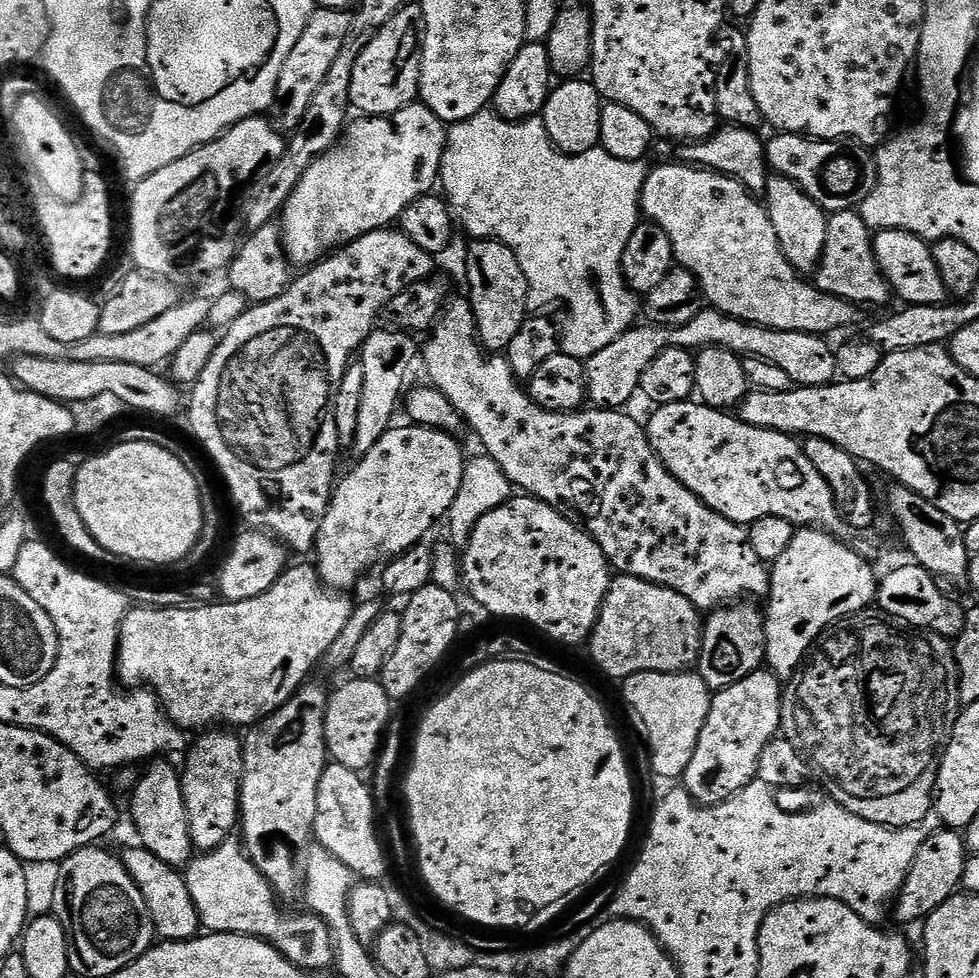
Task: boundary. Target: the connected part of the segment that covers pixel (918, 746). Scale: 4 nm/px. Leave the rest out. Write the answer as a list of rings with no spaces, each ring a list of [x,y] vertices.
[[[865,610],[862,612],[855,612],[853,616],[845,616],[844,619],[837,622],[837,624],[827,628],[825,632],[817,638],[814,647],[809,651],[806,659],[801,663],[800,667],[796,669],[791,679],[787,681],[780,702],[780,732],[782,733],[783,739],[789,740],[789,742],[795,746],[797,756],[803,758],[805,765],[807,765],[811,771],[813,768],[813,770],[820,775],[820,780],[824,783],[825,790],[832,795],[829,797],[831,797],[835,803],[842,805],[846,810],[850,810],[850,814],[858,814],[858,818],[866,818],[866,822],[874,822],[875,824],[886,826],[887,828],[909,828],[918,822],[922,822],[926,818],[926,814],[933,811],[934,793],[936,791],[936,775],[940,769],[940,758],[944,749],[948,747],[948,742],[952,735],[952,727],[956,725],[956,717],[960,715],[961,711],[960,671],[956,665],[956,653],[953,645],[949,643],[945,637],[939,636],[937,632],[923,632],[920,628],[911,628],[909,624],[903,624],[900,620],[895,620],[895,618],[885,612],[879,610]]]

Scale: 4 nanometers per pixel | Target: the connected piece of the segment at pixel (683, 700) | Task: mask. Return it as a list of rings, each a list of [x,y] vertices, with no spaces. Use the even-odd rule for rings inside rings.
[[[695,671],[643,672],[623,681],[624,700],[644,727],[644,740],[652,755],[652,768],[664,780],[676,782],[683,777],[698,746],[702,726],[706,726],[713,693],[708,683]]]

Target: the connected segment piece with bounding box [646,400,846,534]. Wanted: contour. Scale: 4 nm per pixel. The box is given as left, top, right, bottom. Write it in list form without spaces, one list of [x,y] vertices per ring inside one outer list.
[[[692,400],[662,404],[653,412],[656,413],[649,420],[646,420],[646,431],[654,454],[658,454],[658,458],[664,463],[666,470],[670,470],[670,474],[674,474],[674,478],[678,478],[678,482],[682,482],[682,486],[686,486],[686,490],[693,492],[707,508],[722,514],[722,518],[730,518],[730,522],[747,526],[758,522],[758,518],[770,518],[773,516],[774,518],[786,518],[786,522],[797,526],[811,526],[833,534],[839,533],[840,527],[842,529],[845,527],[846,521],[840,515],[840,511],[836,509],[836,503],[826,478],[822,478],[822,474],[818,474],[818,470],[814,470],[814,462],[810,462],[810,458],[806,458],[803,447],[793,437],[784,432],[771,432],[765,428],[755,428],[749,424],[744,424],[735,415],[729,414],[727,411],[719,408],[709,408],[707,404],[693,402]]]

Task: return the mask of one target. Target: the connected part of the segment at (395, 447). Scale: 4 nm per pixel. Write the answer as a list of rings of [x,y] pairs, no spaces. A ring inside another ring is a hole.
[[[407,427],[389,428],[386,434],[382,434],[382,438],[378,438],[378,442],[374,442],[374,446],[365,456],[359,457],[352,473],[335,485],[314,549],[314,556],[320,559],[320,578],[327,588],[349,590],[379,560],[388,562],[403,552],[409,552],[425,539],[424,535],[439,520],[441,523],[447,517],[458,494],[458,486],[462,486],[466,455],[460,449],[457,437],[451,432],[441,432],[438,428]]]

